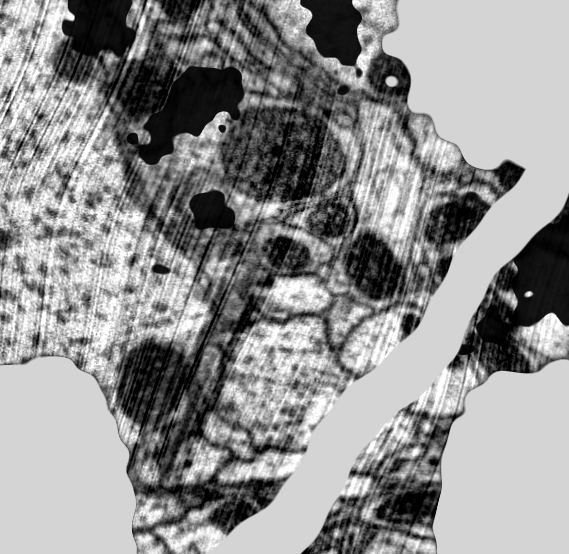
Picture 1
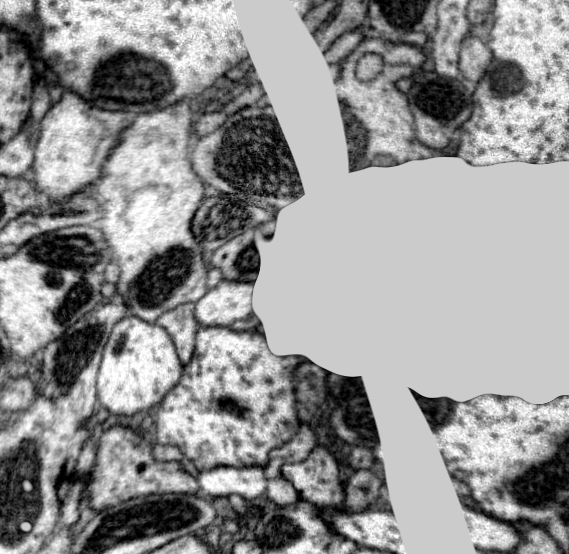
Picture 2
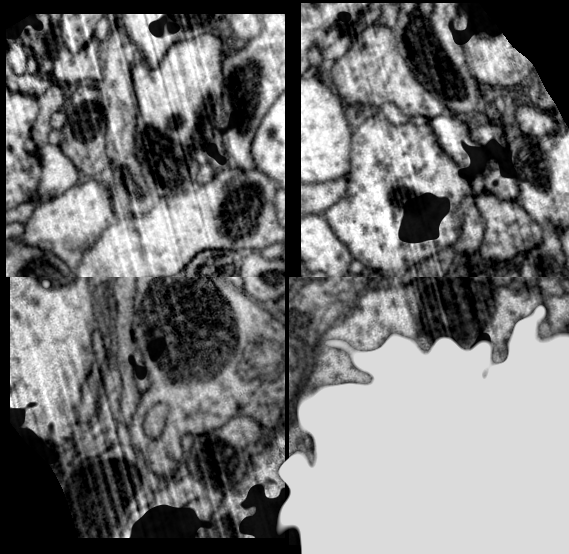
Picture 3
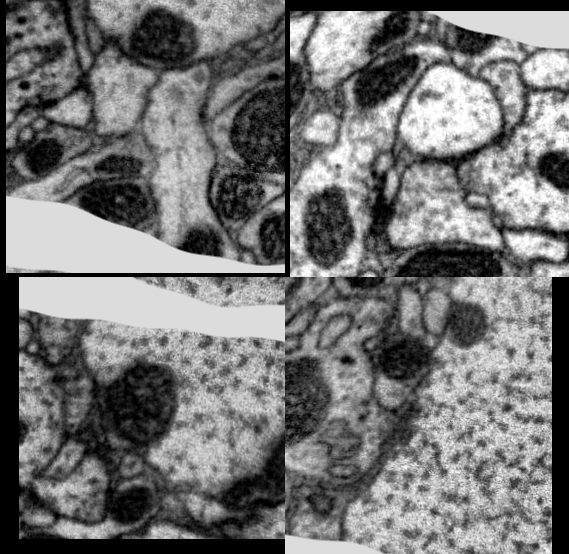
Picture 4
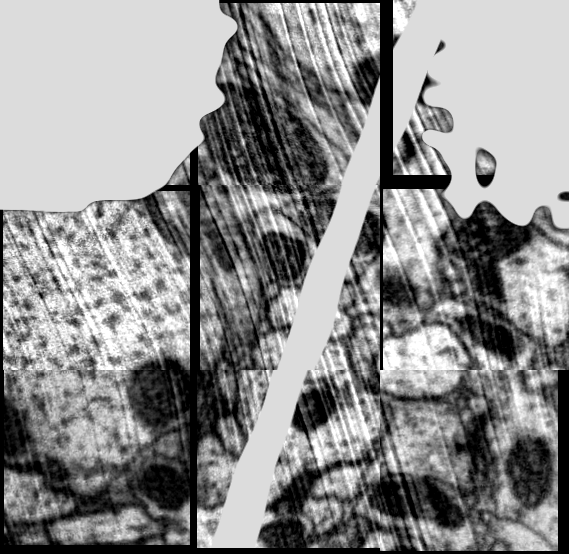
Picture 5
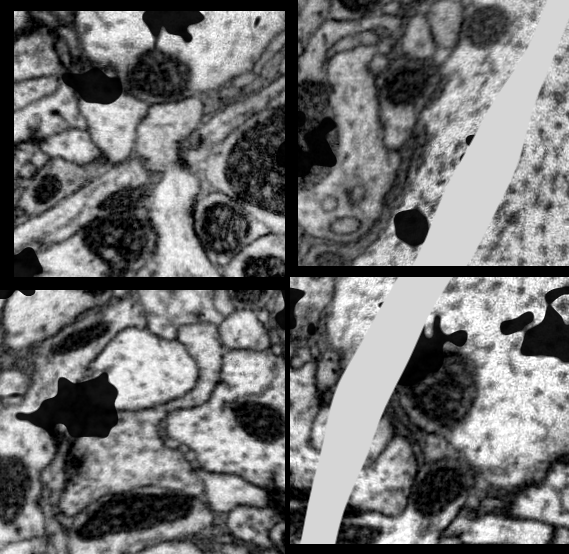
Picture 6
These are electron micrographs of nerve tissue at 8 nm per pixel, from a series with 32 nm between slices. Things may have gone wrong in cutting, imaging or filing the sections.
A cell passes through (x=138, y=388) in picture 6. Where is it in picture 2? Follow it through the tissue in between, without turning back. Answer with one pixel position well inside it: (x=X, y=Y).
(x=136, y=366)

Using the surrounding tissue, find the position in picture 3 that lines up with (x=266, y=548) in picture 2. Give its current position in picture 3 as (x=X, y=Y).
(x=537, y=139)

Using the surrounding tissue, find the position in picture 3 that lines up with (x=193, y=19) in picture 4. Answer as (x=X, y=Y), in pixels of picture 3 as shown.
(x=48, y=294)

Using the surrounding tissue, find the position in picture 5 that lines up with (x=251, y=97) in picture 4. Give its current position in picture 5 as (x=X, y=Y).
(x=301, y=122)

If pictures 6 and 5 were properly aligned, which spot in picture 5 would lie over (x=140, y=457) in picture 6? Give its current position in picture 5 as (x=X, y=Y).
(x=403, y=446)

